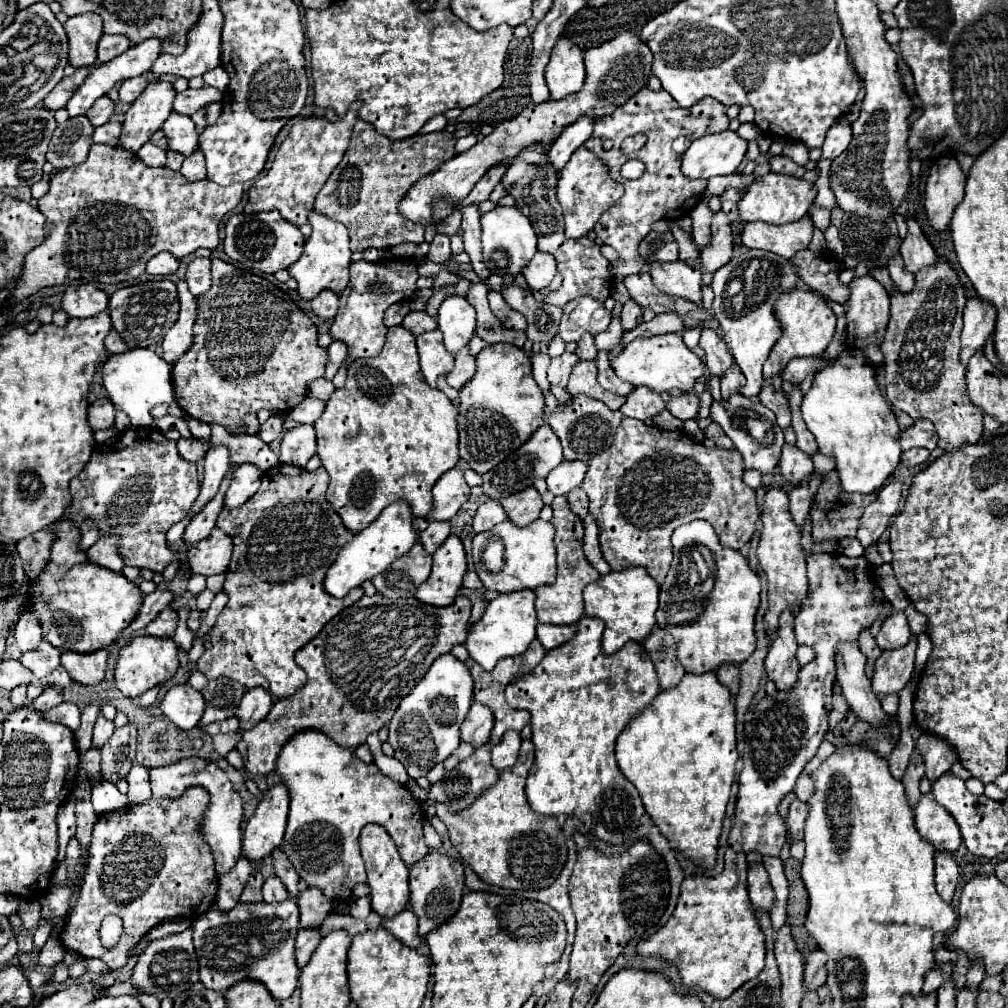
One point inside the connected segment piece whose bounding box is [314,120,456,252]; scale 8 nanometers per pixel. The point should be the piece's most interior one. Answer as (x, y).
(362, 192)

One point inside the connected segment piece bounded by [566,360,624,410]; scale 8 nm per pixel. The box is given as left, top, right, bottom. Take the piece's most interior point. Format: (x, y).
(583, 382)

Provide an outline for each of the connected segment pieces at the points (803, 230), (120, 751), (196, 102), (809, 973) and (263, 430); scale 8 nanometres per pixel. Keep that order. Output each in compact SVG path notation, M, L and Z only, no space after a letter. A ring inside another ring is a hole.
M806 214L804 218L792 222L792 224L744 224L742 230L742 244L746 248L758 248L768 250L784 258L792 258L798 250L804 250L812 240L814 224L812 218Z
M126 724L116 728L112 738L102 748L102 778L116 784L126 778L136 756L136 726Z
M204 86L204 88L198 88L198 90L188 88L188 90L176 94L174 112L190 116L190 114L198 112L202 106L206 106L210 102L220 102L220 100L222 100L222 92L214 86Z
M816 950L806 958L804 966L804 986L806 990L818 990L820 986L826 984L826 956Z
M270 416L270 418L266 420L266 424L260 426L258 436L260 436L266 444L270 444L270 442L274 442L274 440L282 434L282 430L284 430L284 418L282 418L282 416Z

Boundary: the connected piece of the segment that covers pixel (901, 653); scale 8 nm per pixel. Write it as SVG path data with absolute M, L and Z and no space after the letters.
M916 638L898 650L882 652L882 656L876 660L872 676L872 692L876 696L898 694L906 686L914 670L914 650Z

